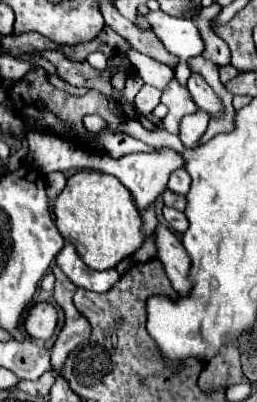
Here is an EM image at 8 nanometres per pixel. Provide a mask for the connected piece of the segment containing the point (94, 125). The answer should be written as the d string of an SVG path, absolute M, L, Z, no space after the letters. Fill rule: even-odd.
M98 115L84 116L83 124L92 133L98 133L106 127L106 122Z

